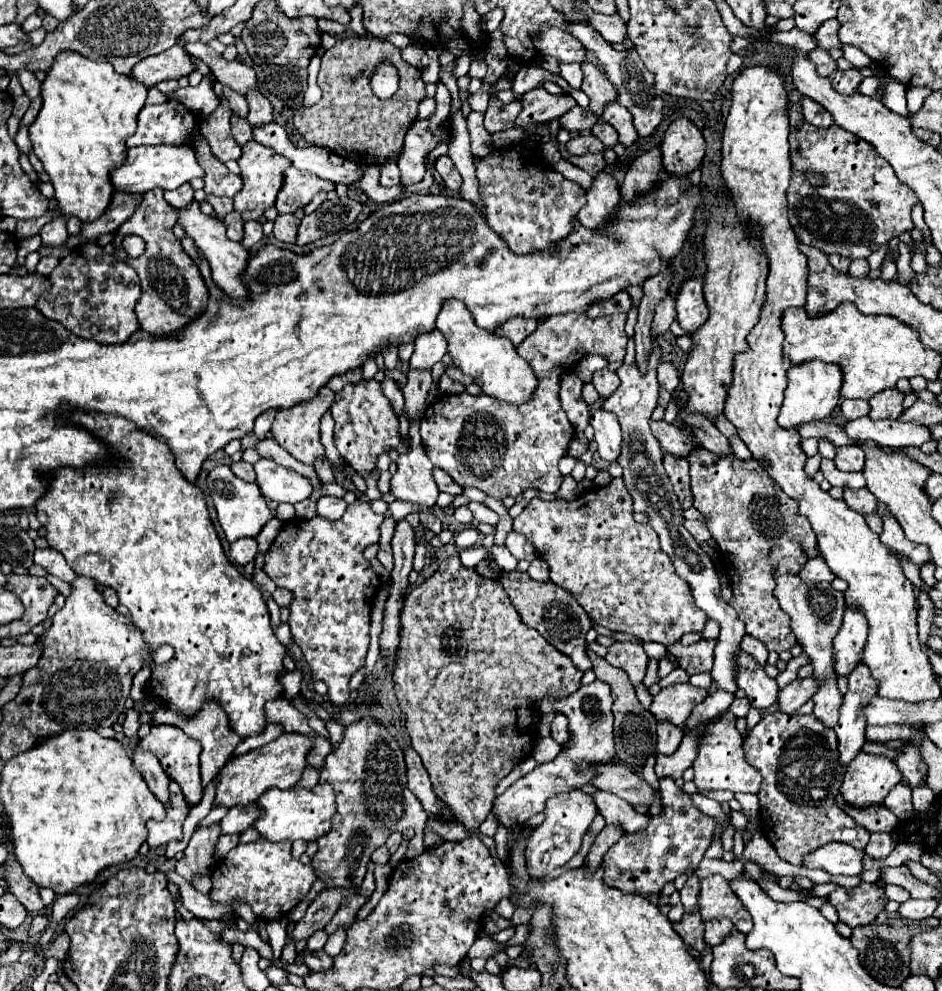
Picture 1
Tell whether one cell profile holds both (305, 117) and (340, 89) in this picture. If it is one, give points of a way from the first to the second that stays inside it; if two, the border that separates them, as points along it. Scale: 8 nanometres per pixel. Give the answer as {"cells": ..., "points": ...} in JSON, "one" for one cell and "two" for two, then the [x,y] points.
{"cells":"one","points":[[324,103]]}

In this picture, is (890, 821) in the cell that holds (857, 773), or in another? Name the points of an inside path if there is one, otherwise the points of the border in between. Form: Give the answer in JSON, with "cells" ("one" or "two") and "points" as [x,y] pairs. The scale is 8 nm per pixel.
{"cells":"two","points":[[839,792],[842,794],[842,796],[844,796],[846,804],[849,804],[854,808],[885,806]]}

